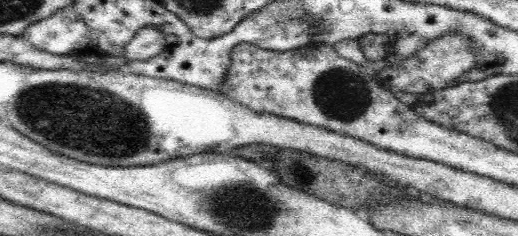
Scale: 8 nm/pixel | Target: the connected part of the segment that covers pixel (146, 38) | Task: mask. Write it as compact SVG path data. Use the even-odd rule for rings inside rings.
M147 26L135 32L135 36L125 42L123 46L123 56L127 60L147 60L151 56L159 54L161 50L169 50L162 32L153 27Z

